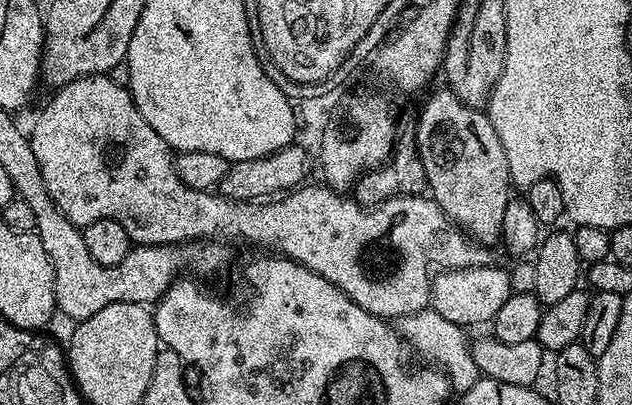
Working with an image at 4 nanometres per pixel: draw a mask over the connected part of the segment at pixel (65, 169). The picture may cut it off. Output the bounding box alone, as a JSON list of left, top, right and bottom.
[28,75,491,321]

